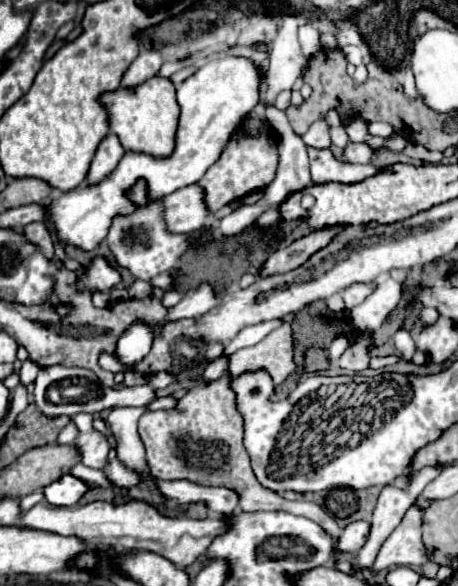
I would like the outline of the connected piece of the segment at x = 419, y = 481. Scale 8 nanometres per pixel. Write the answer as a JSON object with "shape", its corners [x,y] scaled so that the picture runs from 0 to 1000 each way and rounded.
{"shape":[[[928,797],[904,812],[889,838],[867,834],[858,828],[841,828],[832,834],[832,845],[823,852],[823,865],[819,865],[819,875],[814,875],[814,886],[810,886],[806,920],[771,954],[775,971],[810,968],[819,961],[819,951],[823,951],[836,923],[876,892],[876,886],[889,875],[893,862],[906,857],[928,829],[961,807],[961,797]]]}

